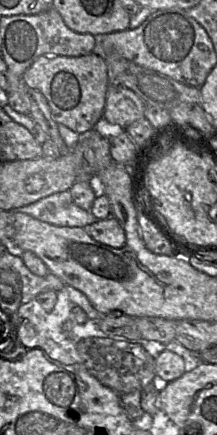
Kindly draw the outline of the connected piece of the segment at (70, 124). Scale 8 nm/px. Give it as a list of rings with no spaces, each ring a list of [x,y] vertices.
[[[97,53],[78,57],[40,56],[27,68],[22,79],[28,88],[39,91],[45,97],[57,124],[78,134],[93,129],[103,117],[110,78],[104,59]]]

